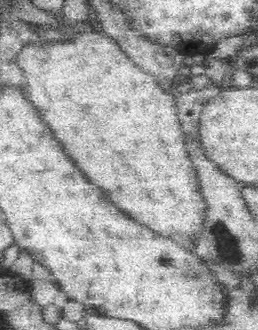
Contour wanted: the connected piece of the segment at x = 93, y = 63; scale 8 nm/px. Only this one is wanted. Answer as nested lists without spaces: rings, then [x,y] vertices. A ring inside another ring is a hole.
[[[83,30],[83,32],[75,34],[75,36],[67,35],[63,36],[63,38],[57,38],[57,40],[54,40],[54,36],[47,35],[45,38],[42,37],[41,40],[28,41],[19,49],[16,62],[17,66],[23,70],[23,76],[27,78],[27,88],[29,88],[31,102],[41,110],[43,120],[53,128],[55,136],[67,144],[65,148],[67,148],[67,153],[71,155],[71,159],[75,161],[75,164],[78,165],[93,184],[107,191],[107,195],[111,197],[111,201],[117,207],[122,208],[133,219],[147,224],[147,227],[157,230],[159,234],[163,234],[166,237],[169,237],[169,234],[177,234],[177,232],[187,236],[187,234],[193,234],[193,232],[199,230],[199,224],[203,220],[205,204],[201,202],[201,196],[197,192],[199,186],[195,186],[195,168],[193,168],[193,164],[191,164],[191,160],[187,156],[187,150],[185,150],[185,134],[178,119],[178,110],[173,93],[164,91],[155,77],[140,70],[126,56],[117,42],[103,31]]]

